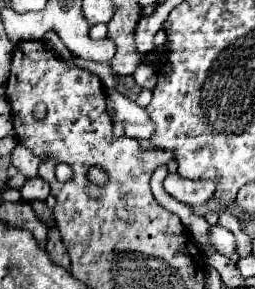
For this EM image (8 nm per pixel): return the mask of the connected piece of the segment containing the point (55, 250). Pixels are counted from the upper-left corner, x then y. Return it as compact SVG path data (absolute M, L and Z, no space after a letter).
M57 228L49 230L49 238L47 238L47 254L49 254L49 258L53 258L53 262L57 262L59 266L63 266L65 270L71 268L67 250L65 250L65 246L63 246L63 242L61 242L61 236L59 236L59 230L57 230Z

